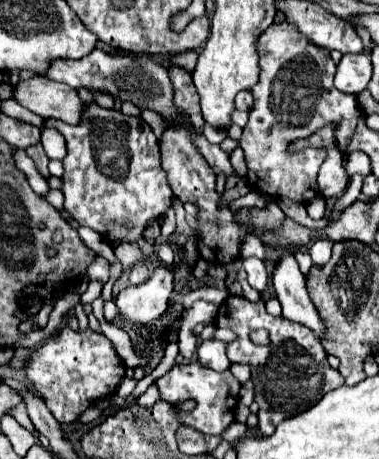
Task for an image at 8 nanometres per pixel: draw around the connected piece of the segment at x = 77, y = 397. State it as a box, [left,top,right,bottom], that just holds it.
[25,327,125,425]

